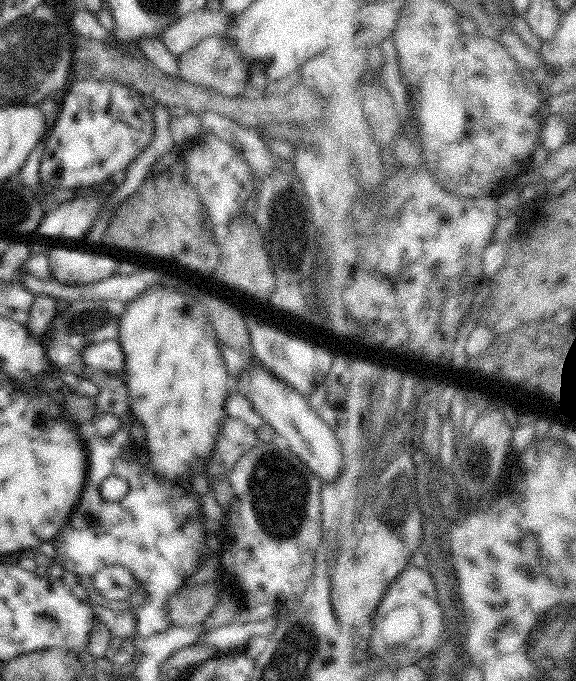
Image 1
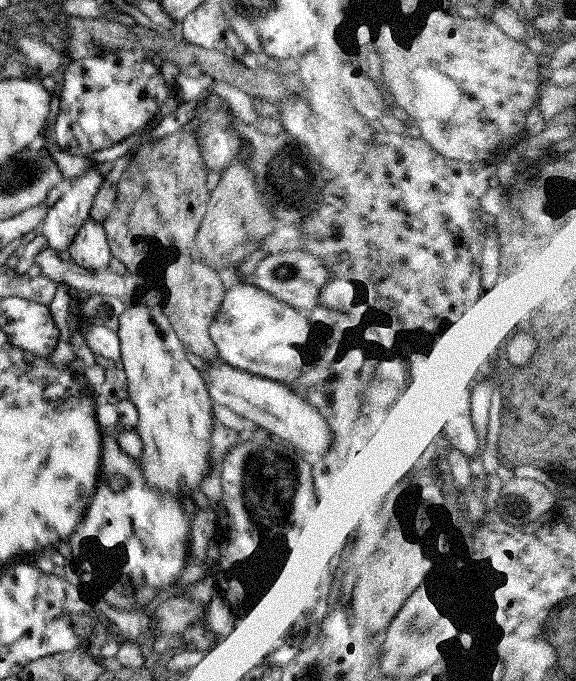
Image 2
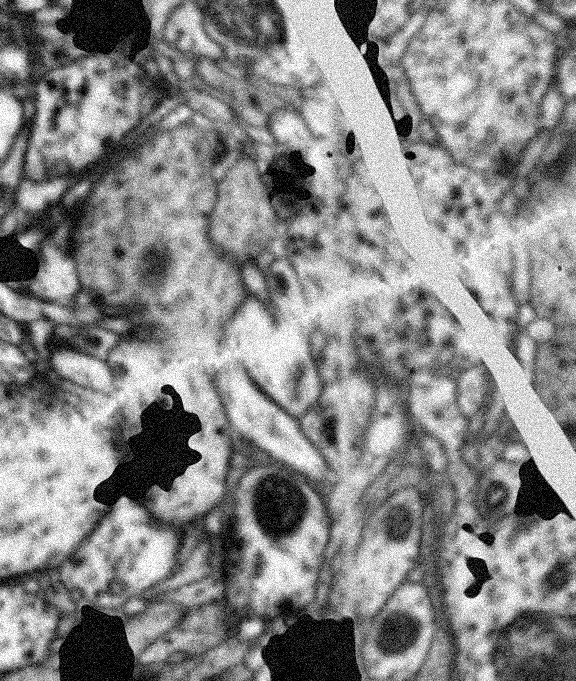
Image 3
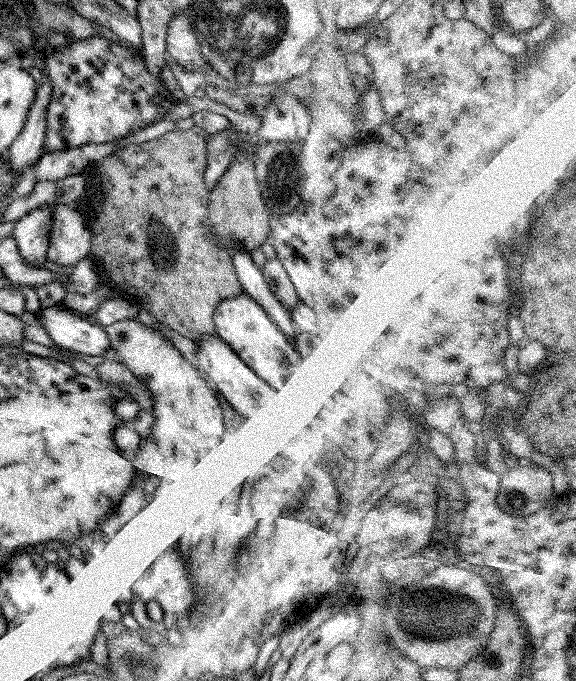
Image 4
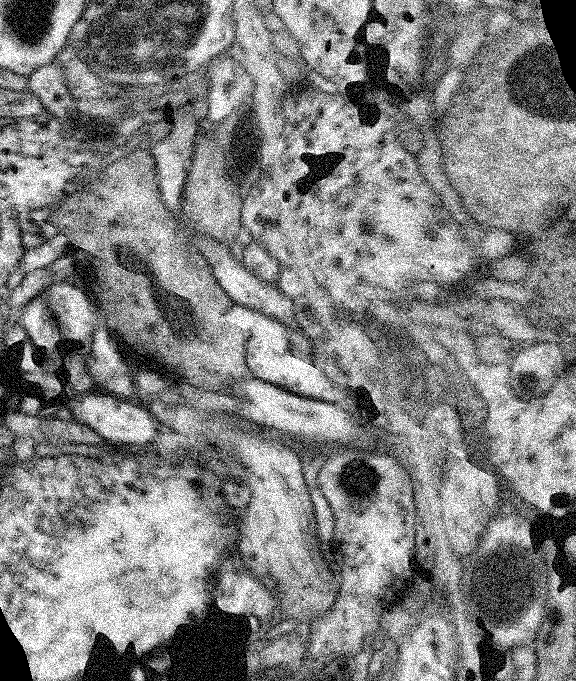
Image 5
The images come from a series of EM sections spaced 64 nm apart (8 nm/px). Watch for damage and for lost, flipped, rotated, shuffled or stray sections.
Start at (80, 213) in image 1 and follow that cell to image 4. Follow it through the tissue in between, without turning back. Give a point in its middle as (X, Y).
(33, 233)

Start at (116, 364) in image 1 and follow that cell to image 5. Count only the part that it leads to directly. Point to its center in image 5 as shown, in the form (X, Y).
(117, 422)

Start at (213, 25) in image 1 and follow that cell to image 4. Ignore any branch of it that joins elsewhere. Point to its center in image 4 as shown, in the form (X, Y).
(153, 15)

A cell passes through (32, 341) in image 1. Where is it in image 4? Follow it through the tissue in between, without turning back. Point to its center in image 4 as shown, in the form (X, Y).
(5, 329)

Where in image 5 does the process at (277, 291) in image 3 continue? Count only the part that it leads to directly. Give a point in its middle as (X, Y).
(256, 257)

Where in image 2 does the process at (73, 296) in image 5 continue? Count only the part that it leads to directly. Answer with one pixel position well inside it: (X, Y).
(91, 248)

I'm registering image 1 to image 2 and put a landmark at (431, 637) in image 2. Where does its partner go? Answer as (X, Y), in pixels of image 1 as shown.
(414, 634)

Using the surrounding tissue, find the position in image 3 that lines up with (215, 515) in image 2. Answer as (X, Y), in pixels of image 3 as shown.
(222, 527)

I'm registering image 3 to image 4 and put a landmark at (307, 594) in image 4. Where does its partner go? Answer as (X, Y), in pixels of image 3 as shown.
(289, 599)

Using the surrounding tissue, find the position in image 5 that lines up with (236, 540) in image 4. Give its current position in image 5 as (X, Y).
(299, 531)

